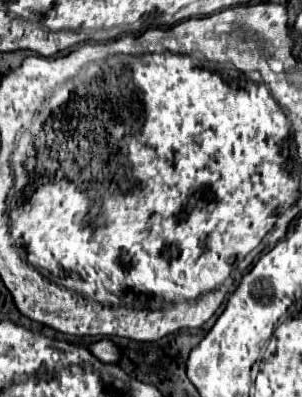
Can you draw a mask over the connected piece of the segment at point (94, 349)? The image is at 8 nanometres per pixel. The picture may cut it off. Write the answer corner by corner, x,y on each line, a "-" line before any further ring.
110,340
94,342
94,344
90,344
90,346
88,346
88,350
90,350
90,354
94,354
100,362
106,362
106,364
116,362
116,360
120,358
120,356
118,356
118,348
116,348

